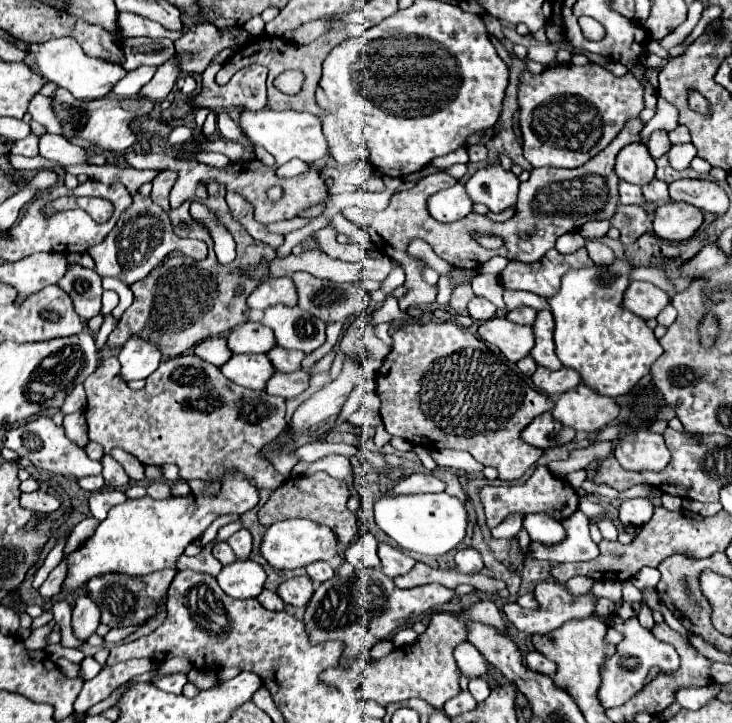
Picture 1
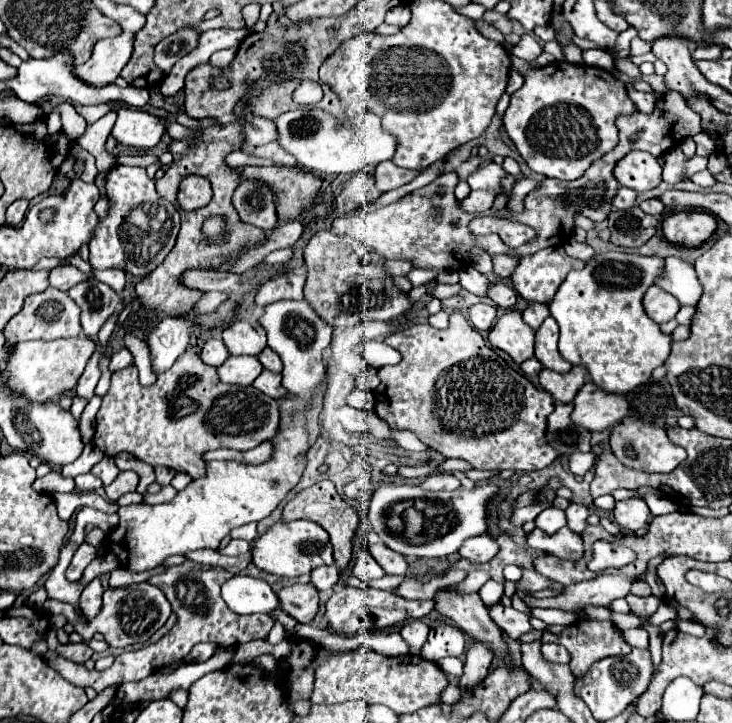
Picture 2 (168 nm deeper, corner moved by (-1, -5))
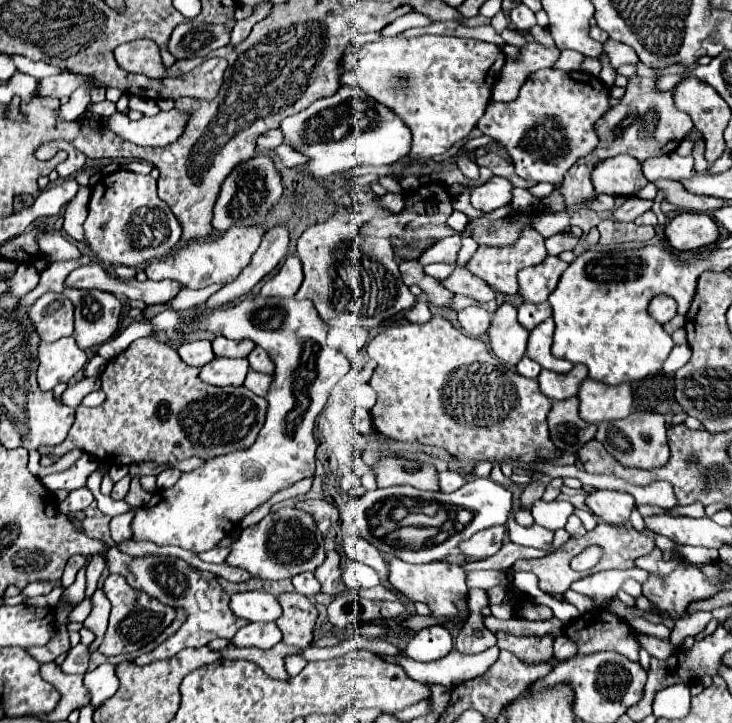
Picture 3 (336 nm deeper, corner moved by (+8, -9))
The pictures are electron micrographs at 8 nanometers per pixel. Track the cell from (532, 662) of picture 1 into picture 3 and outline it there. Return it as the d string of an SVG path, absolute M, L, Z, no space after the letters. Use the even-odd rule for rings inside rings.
M564 635L556 637L554 639L554 659L566 661L572 655L576 655L576 645L572 641L568 641Z

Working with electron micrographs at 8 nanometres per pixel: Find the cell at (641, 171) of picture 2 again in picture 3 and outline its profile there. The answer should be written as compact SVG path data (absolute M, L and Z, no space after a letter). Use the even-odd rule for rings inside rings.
M616 155L594 167L592 183L596 193L632 197L648 183L648 179L642 173L642 165L634 157Z

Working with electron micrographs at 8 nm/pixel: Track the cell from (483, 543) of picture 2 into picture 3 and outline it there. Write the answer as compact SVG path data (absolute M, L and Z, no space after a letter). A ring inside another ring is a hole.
M498 525L498 527L488 527L482 533L472 535L468 541L462 541L458 545L458 549L468 555L470 559L478 561L478 559L486 559L490 555L494 555L500 547L502 547L502 539L506 535L506 527Z

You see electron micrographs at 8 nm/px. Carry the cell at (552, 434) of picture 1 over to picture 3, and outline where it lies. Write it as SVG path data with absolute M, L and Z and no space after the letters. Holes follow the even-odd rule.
M578 397L566 401L554 401L548 413L548 427L552 443L562 449L576 453L582 445L594 439L596 425L584 423L578 415Z

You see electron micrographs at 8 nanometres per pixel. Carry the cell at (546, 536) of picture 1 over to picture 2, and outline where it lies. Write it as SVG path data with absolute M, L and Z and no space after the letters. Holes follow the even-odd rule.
M549 507L549 509L545 509L545 511L541 511L537 515L535 523L545 533L555 533L557 529L561 529L561 527L567 525L567 517L565 517L565 511L561 511L557 507Z

